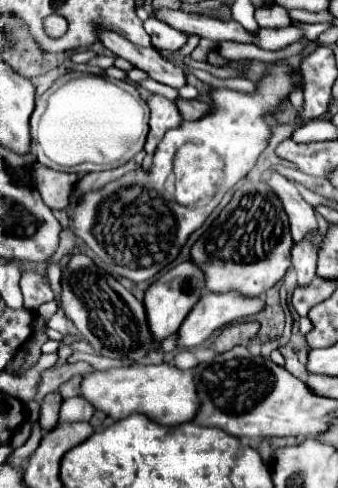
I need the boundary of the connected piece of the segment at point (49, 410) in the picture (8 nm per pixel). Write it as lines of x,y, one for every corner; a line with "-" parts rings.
50,393
40,407
40,427
44,433
52,431
58,425
58,409
60,409
62,397
58,393

